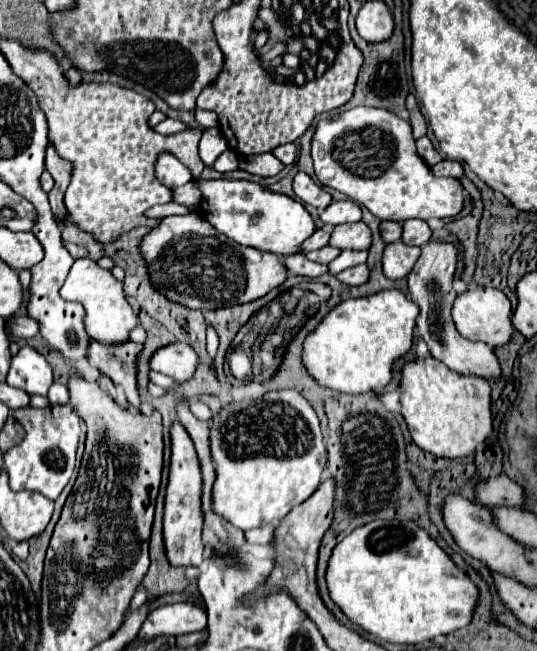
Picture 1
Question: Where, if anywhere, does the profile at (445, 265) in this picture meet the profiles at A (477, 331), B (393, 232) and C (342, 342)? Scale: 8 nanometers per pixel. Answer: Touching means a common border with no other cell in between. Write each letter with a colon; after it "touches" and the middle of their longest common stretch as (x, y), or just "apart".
A: touches (460, 333)
B: apart
C: touches (418, 308)

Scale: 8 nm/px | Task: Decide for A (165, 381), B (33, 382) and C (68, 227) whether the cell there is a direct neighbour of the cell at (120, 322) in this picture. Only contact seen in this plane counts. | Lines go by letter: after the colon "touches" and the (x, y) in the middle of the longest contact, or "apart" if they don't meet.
A: apart
B: apart
C: touches (88, 258)

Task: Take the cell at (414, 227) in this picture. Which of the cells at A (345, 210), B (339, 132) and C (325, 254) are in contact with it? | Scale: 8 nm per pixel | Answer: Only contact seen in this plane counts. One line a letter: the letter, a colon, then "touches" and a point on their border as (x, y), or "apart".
A: apart
B: touches (415, 218)
C: apart

